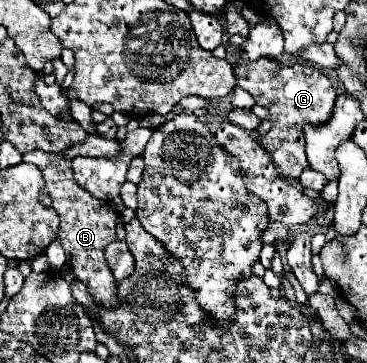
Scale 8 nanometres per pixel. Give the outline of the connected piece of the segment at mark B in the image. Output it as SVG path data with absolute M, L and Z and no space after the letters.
M25 152L23 162L35 164L45 180L45 188L53 200L53 208L57 210L61 218L59 226L59 240L65 248L67 254L67 264L69 268L75 270L75 276L87 286L89 294L103 304L105 308L117 308L119 298L117 298L117 280L113 278L107 260L105 260L105 248L109 242L115 240L115 218L117 212L111 208L109 202L101 202L89 192L77 188L77 182L73 180L71 172L71 160L63 158L61 154L53 152Z

